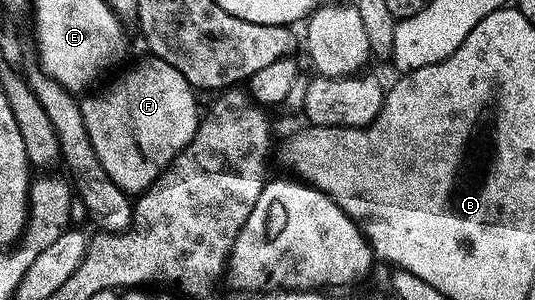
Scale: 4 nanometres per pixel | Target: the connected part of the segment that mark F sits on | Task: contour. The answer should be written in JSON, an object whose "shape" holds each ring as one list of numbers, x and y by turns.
{"shape":[[149,58,122,76,107,92,81,101,83,120,102,167,127,194,141,194,196,138,199,93,168,62]]}

